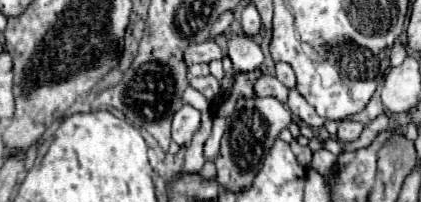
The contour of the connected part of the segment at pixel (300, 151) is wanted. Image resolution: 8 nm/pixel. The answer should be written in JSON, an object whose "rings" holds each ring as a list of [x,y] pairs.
{"rings":[[[293,140],[291,142],[291,150],[293,150],[293,154],[297,156],[297,162],[299,162],[299,166],[301,168],[309,168],[311,166],[311,150],[307,148],[307,146],[301,146],[297,140]]]}

